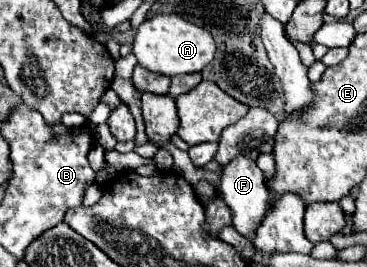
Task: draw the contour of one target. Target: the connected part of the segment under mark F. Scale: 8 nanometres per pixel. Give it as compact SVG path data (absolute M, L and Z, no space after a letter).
M245 155L235 157L229 165L223 167L223 175L221 175L221 183L217 187L223 197L225 203L229 205L231 213L233 213L233 227L241 233L241 235L251 235L263 221L263 213L267 211L267 199L269 199L269 191L265 187L265 175L263 171L257 167L257 163Z

